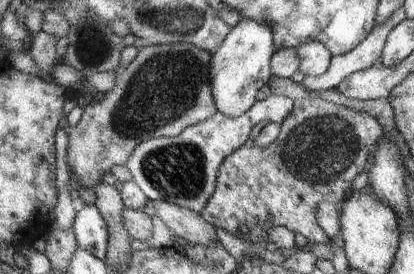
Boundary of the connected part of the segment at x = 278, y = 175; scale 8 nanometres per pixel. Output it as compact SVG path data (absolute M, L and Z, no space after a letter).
M317 97L295 99L273 143L267 147L243 145L227 155L217 173L215 193L203 207L201 217L231 235L239 231L239 223L247 227L255 223L265 231L287 227L301 233L309 245L325 245L329 237L317 225L319 203L341 207L351 179L363 173L371 147L381 135L383 125L367 111L355 111Z

